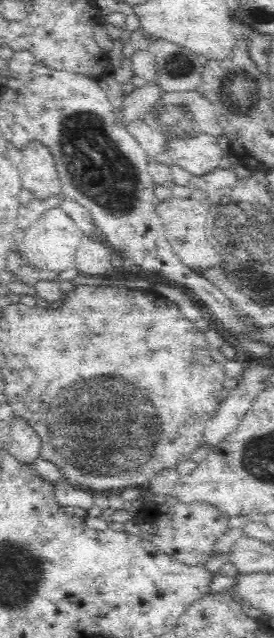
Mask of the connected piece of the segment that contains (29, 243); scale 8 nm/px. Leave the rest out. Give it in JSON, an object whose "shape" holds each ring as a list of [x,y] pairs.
{"shape":[[[49,207],[35,222],[23,230],[17,242],[17,254],[22,260],[39,268],[45,269],[51,275],[76,267],[76,253],[85,235],[76,221],[63,207]]]}

